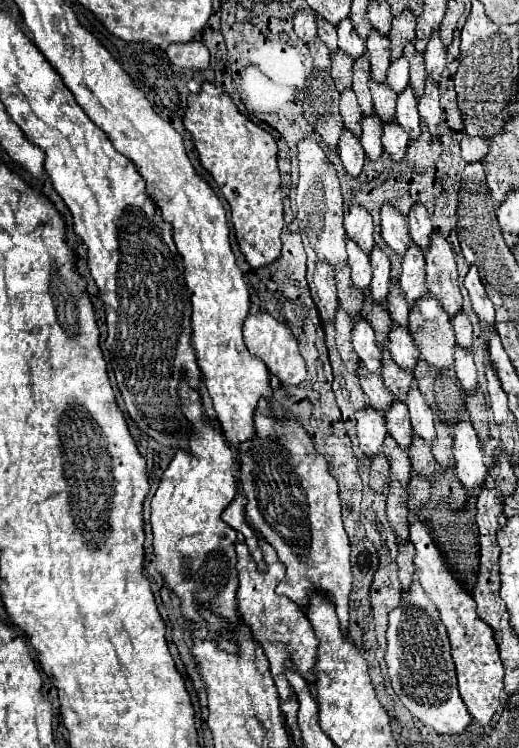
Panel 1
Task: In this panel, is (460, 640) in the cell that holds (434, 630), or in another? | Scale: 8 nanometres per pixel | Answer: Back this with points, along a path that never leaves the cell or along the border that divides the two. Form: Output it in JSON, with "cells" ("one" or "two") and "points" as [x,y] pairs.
{"cells":"two","points":[[423,588],[427,598],[436,607],[441,622],[445,625],[450,642],[451,656],[456,668],[458,689],[472,718]]}

